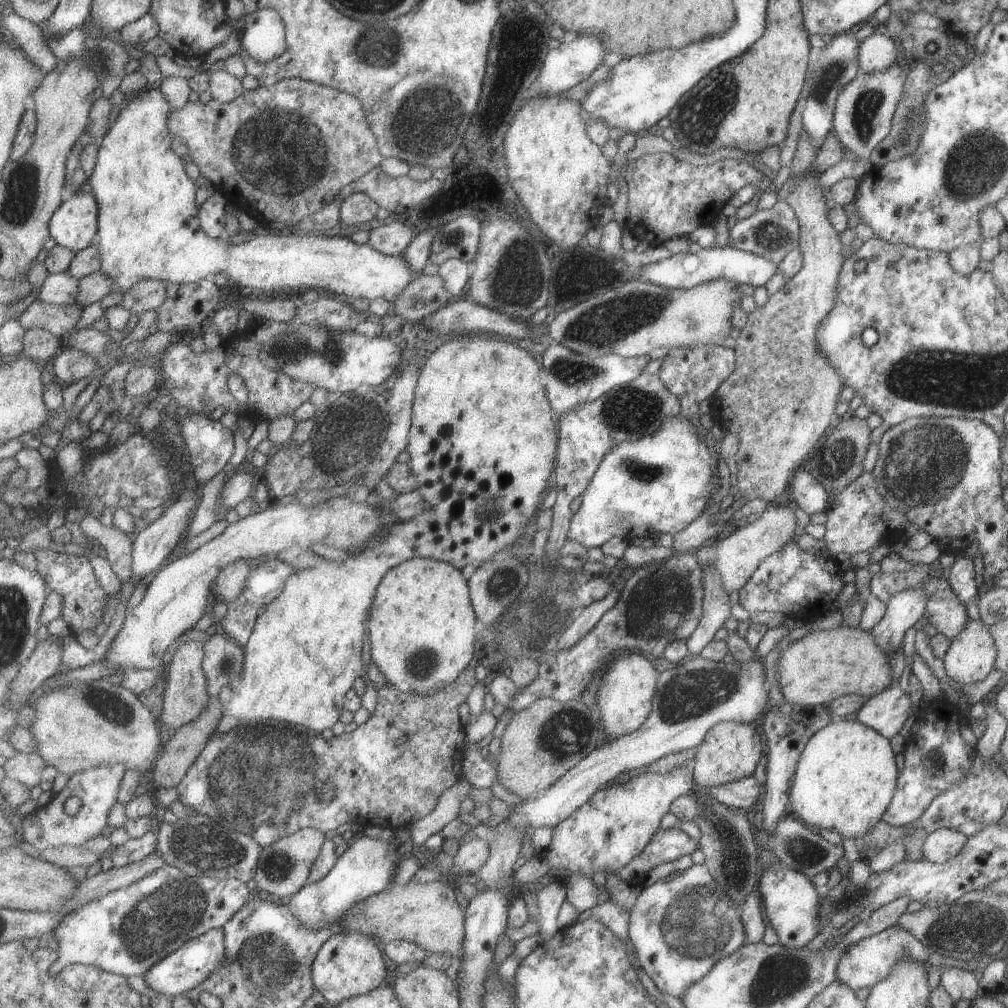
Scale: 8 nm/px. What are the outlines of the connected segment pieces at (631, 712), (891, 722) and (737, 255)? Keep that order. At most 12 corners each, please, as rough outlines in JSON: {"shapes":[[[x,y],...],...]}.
{"shapes":[[[643,654],[610,662],[594,708],[606,736],[636,731],[660,674]],[[889,685],[855,720],[890,739],[911,714],[908,694]],[[733,246],[676,253],[639,279],[688,289],[726,278],[764,286],[776,264]]]}

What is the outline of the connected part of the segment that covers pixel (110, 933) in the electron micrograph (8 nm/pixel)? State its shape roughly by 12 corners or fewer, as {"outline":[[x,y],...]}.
{"outline":[[167,863],[67,913],[59,965],[143,978],[224,927],[241,879]]}

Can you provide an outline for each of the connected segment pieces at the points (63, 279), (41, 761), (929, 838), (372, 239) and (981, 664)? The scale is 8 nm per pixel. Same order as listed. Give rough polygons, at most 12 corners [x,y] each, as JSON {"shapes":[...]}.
{"shapes":[[[50,273],[39,299],[56,305],[78,302],[80,280]],[[39,753],[6,759],[6,777],[33,788],[43,780],[48,762]],[[941,827],[926,833],[922,858],[942,863],[960,852],[967,837]],[[401,221],[373,228],[369,243],[403,255],[416,234]],[[967,619],[942,662],[947,679],[981,682],[994,669],[988,626]]]}

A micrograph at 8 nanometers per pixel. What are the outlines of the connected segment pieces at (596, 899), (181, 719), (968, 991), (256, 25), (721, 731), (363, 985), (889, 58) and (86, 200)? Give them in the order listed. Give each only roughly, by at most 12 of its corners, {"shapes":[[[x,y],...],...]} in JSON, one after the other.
{"shapes":[[[580,872],[570,874],[568,901],[579,912],[609,900]],[[184,641],[168,668],[163,732],[198,719],[213,698],[205,641]],[[943,968],[940,983],[953,1002],[976,997],[978,975]],[[273,7],[249,13],[241,36],[262,63],[288,47],[286,22]],[[715,723],[695,747],[695,788],[753,774],[757,725]],[[336,932],[314,962],[334,1007],[383,987],[387,962],[372,935]],[[877,30],[859,43],[859,72],[895,63],[897,42]],[[88,188],[53,215],[55,242],[76,254],[97,243],[100,206]]]}

